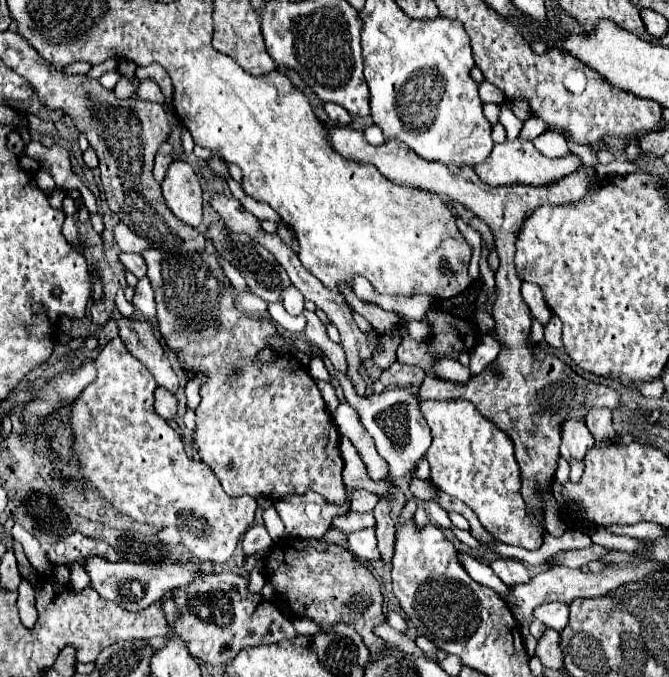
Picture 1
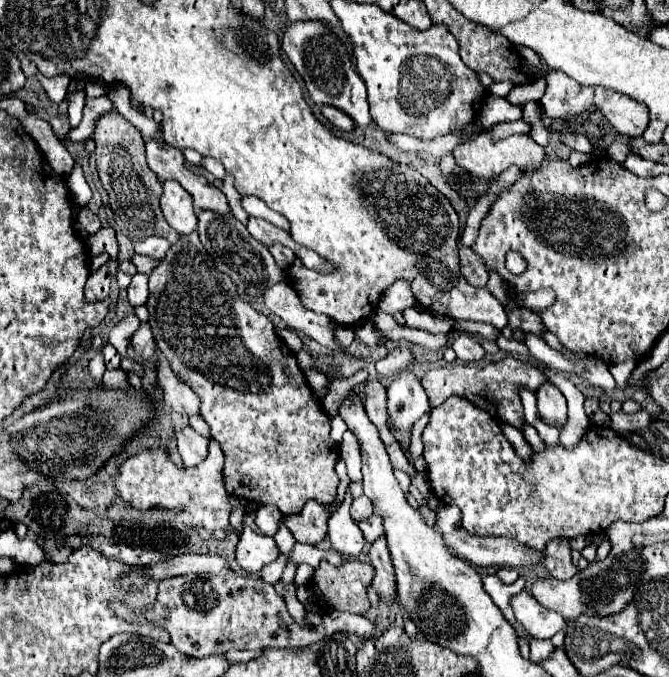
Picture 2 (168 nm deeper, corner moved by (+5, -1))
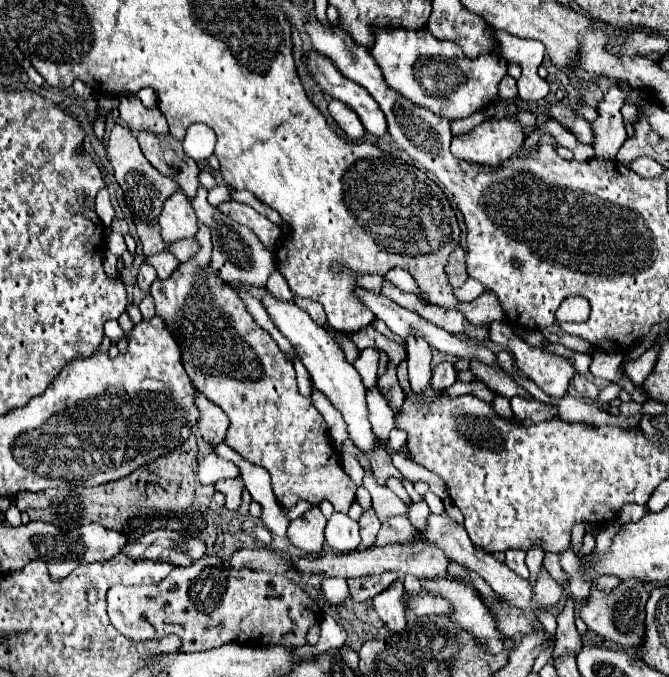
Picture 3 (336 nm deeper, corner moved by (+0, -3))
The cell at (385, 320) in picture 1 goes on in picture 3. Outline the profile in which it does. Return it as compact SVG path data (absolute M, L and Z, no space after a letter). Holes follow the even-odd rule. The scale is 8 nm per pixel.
M493 322L493 324L491 324L491 340L495 340L497 344L503 344L505 348L509 348L509 352L511 352L513 358L515 358L517 368L519 368L529 380L533 380L543 392L547 392L547 394L553 396L553 398L565 396L569 380L575 376L575 368L573 368L571 360L567 360L567 358L563 358L563 356L553 356L553 352L547 352L547 350L533 348L533 346L525 344L525 342L515 334L515 330L513 330L511 326L507 326L505 322Z

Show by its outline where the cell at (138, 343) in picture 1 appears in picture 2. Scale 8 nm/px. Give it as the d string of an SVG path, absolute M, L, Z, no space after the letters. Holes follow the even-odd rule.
M158 364L156 366L156 378L158 378L158 388L162 390L164 404L168 404L174 412L190 416L198 414L200 398L184 384L176 374L170 370L170 366Z

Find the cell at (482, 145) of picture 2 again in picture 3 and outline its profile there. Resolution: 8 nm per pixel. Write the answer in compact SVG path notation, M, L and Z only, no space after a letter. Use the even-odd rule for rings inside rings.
M485 120L471 132L453 136L451 154L467 162L499 166L521 148L523 140L525 134L517 120Z

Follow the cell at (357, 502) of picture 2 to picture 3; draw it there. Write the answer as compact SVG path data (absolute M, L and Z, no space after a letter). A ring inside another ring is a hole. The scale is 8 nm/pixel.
M373 510L363 512L363 516L361 516L361 520L359 520L359 526L361 526L361 538L363 538L361 544L363 544L363 548L371 548L371 546L375 544L377 532L379 532L379 528L381 528L381 522L377 520L375 512L373 512Z

